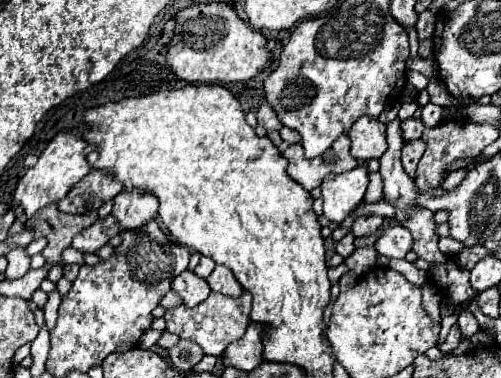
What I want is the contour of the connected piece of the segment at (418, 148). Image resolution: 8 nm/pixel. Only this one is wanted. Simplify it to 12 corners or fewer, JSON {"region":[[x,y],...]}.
{"region":[[410,140],[402,148],[402,166],[412,178],[426,144]]}

